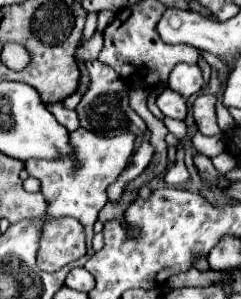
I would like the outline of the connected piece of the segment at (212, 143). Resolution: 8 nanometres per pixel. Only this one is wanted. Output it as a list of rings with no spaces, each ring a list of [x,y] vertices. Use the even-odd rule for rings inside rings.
[[[196,133],[192,137],[192,145],[196,147],[196,151],[208,155],[208,157],[216,157],[220,151],[224,151],[224,141],[222,135],[216,137],[204,137],[202,133]]]

